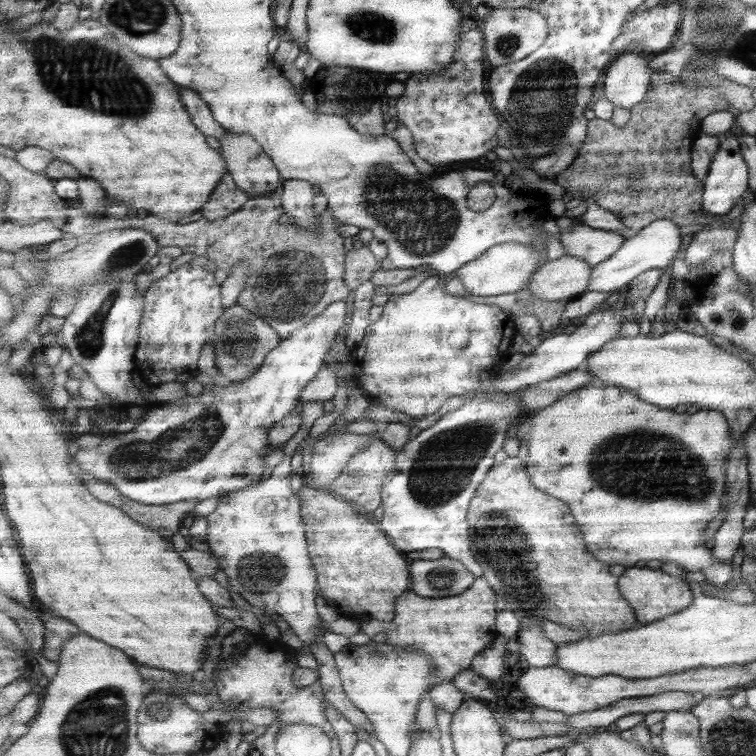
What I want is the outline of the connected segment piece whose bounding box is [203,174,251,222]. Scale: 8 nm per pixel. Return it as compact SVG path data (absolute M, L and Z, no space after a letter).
M227 174L221 182L221 186L213 192L213 198L207 202L207 206L203 208L203 216L211 222L215 220L223 220L229 218L231 214L243 210L243 206L251 200L251 196L241 190L235 184L235 178L231 174Z

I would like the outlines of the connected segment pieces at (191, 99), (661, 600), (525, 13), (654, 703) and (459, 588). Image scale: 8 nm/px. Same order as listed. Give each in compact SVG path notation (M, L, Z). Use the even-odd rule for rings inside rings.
M185 86L179 88L181 88L181 100L185 100L185 110L191 114L191 120L197 124L197 128L221 142L227 136L227 128L215 120L211 106L207 106L207 102L201 100L199 92Z
M627 566L627 570L621 576L621 594L625 596L625 600L631 602L633 614L637 618L637 626L645 626L651 622L659 622L661 618L673 616L685 610L693 600L689 584L683 578L673 578L663 574L661 570L651 570L647 566L645 568Z
M499 8L489 14L483 26L483 36L485 36L485 52L489 54L489 62L493 68L507 66L511 62L521 62L533 52L537 52L545 42L549 40L549 22L543 18L535 8L519 8L519 10L507 10Z
M665 692L665 694L655 694L655 696L643 696L643 698L625 698L623 702L615 702L613 706L601 708L601 710L591 710L591 712L581 712L573 714L565 724L571 728L567 736L577 738L581 730L589 730L591 726L595 728L607 728L615 724L619 718L625 718L625 714L649 714L649 712L691 712L699 696L695 694L685 694L685 692Z
M455 558L411 562L411 592L423 598L459 596L477 580L475 574Z

